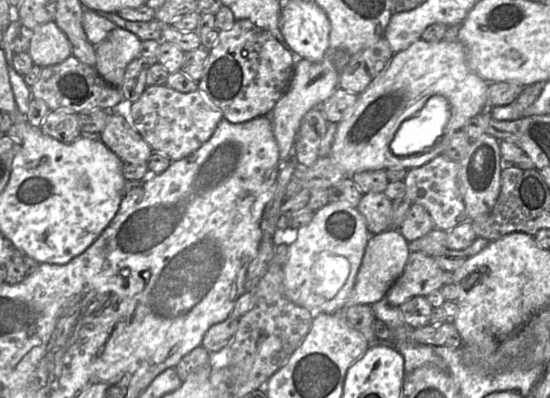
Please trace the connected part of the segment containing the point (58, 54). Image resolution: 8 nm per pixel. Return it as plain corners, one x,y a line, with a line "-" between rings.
54,21
45,23
34,31
26,31
26,33
30,34
30,45
27,52
34,65
40,67
56,65
72,55
71,44
67,36

